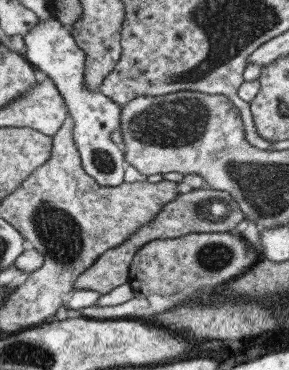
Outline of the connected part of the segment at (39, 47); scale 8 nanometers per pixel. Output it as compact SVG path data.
M53 17L46 20L38 19L33 27L23 36L24 58L31 64L38 75L50 77L58 94L65 102L68 115L73 122L73 143L78 151L82 170L96 181L98 186L116 187L123 181L124 169L123 153L110 139L110 132L121 126L121 108L99 89L91 91L85 87L84 52L74 44L67 26Z

